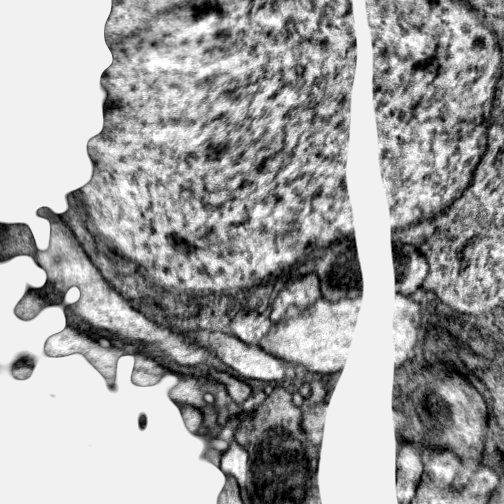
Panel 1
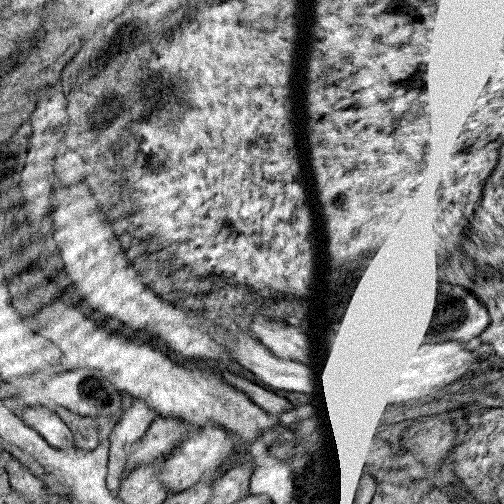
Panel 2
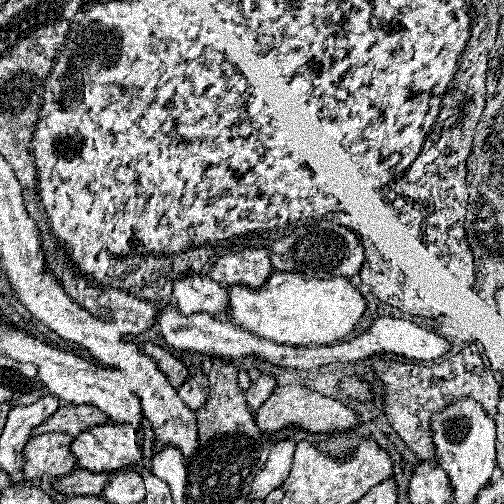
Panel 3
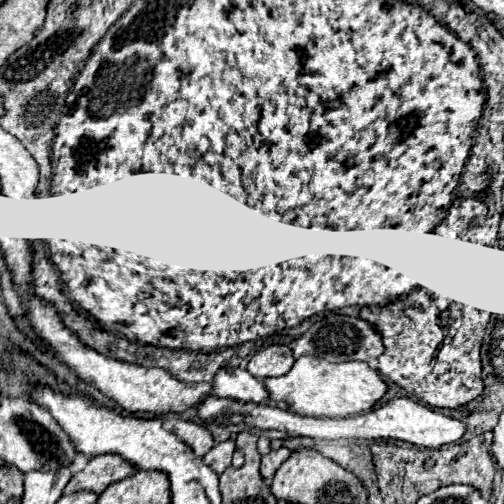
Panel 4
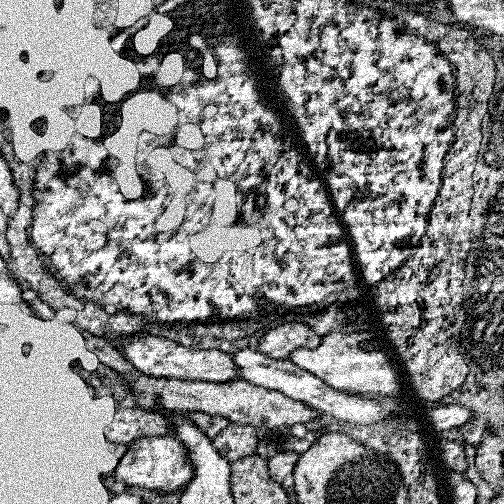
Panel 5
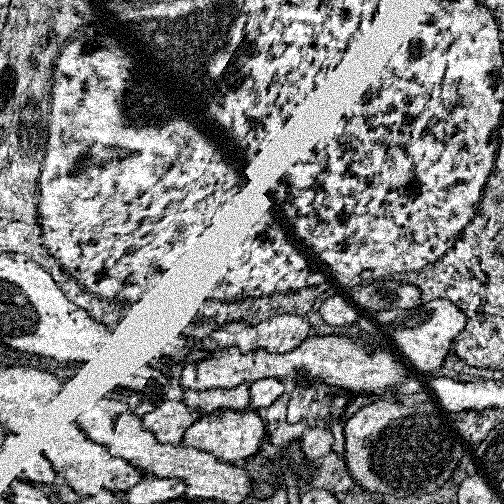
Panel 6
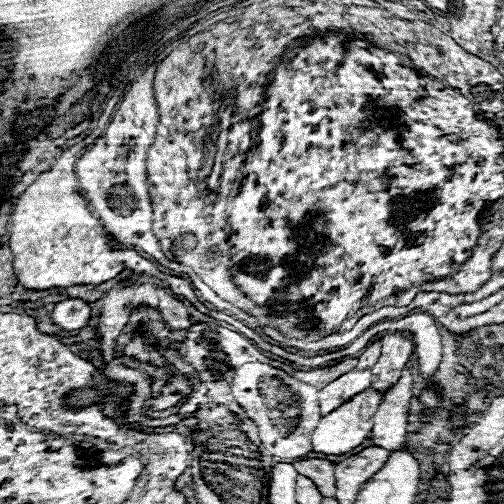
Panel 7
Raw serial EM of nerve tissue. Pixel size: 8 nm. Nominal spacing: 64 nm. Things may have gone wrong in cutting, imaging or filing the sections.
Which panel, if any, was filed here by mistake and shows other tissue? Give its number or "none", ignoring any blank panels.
7

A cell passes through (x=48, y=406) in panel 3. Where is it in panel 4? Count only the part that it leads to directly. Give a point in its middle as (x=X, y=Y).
(x=42, y=491)

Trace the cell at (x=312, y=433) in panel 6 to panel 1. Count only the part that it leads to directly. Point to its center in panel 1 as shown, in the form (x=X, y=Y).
(x=319, y=391)

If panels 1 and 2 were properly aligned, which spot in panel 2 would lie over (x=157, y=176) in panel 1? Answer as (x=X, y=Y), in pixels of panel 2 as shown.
(x=223, y=166)

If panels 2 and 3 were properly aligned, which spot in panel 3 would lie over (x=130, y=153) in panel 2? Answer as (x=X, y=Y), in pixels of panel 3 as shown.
(x=48, y=135)

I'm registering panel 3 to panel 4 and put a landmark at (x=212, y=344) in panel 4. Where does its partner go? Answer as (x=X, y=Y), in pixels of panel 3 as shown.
(x=170, y=250)

